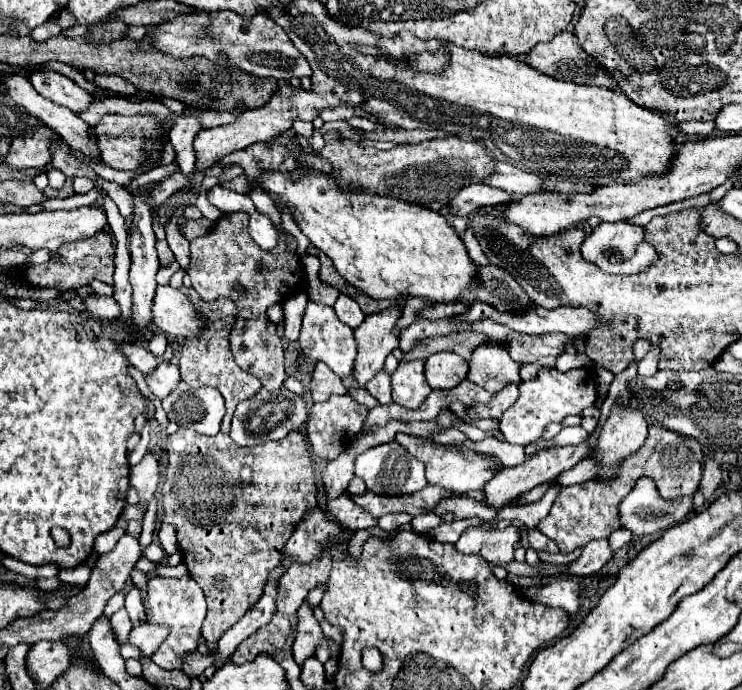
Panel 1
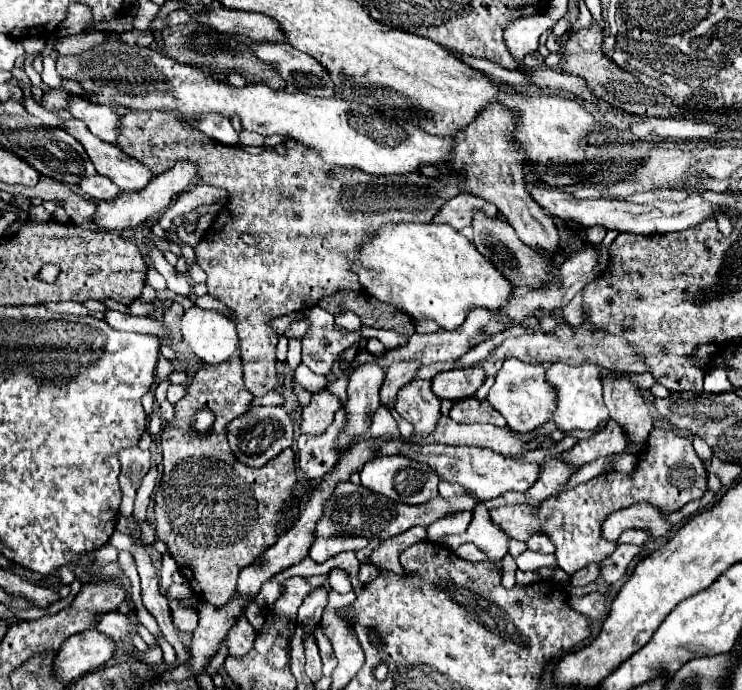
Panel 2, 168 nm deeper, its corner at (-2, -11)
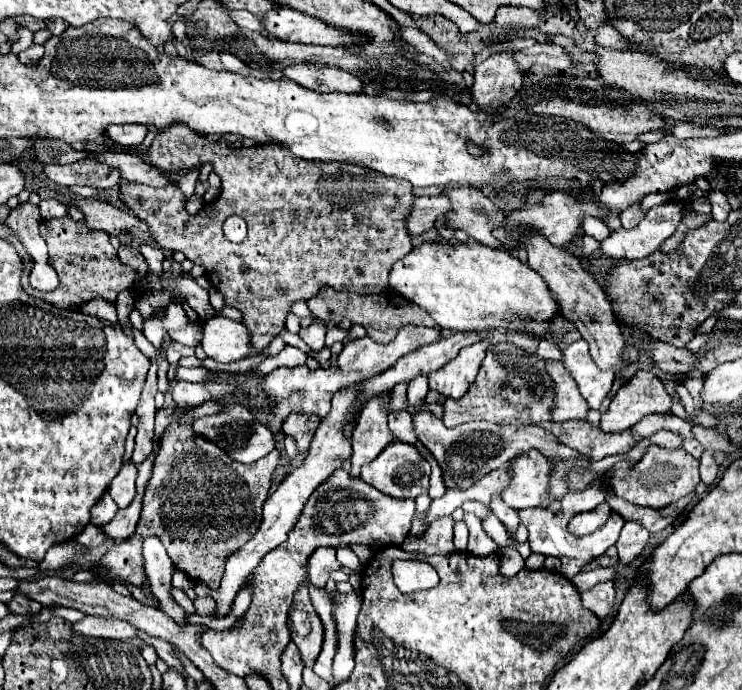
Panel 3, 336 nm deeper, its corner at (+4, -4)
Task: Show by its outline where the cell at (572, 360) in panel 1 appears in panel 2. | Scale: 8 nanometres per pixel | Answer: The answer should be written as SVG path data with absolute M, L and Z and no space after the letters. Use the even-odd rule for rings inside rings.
M628 374L628 378L638 386L638 388L652 388L656 384L652 374Z

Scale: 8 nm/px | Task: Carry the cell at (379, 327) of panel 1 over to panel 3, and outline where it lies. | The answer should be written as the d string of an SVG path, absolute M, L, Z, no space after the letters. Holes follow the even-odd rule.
M352 385L352 389L344 389L340 393L336 393L336 397L332 399L332 409L330 413L322 419L322 423L318 425L316 433L314 433L314 439L308 447L308 457L302 461L302 465L284 477L284 481L278 485L278 489L268 495L268 499L264 501L264 517L262 517L262 525L260 529L256 531L256 535L244 545L240 547L236 553L230 555L228 563L226 563L226 573L222 577L222 585L220 589L211 590L206 585L196 583L193 586L195 592L203 592L203 595L210 595L216 599L218 603L218 609L216 609L216 615L226 615L230 613L232 609L232 601L236 597L236 593L240 591L242 583L246 581L246 577L252 573L252 569L256 569L256 565L262 561L262 557L276 549L280 543L284 543L284 539L288 537L290 529L296 525L296 521L300 519L300 513L308 501L308 497L314 493L314 489L324 483L328 479L328 475L332 475L336 469L342 467L342 463L346 459L350 459L352 455L352 445L350 445L350 439L346 437L344 429L346 425L352 425L356 421L348 421L348 409L352 409L352 397L356 397L356 389L360 389L360 385Z

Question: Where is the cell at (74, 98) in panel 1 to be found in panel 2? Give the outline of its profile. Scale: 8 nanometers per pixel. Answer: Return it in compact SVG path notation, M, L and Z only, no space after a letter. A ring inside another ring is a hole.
M72 98L68 112L72 112L74 118L82 120L92 134L96 134L100 140L106 140L110 144L118 144L118 134L122 126L122 114L114 112L108 106L90 104L82 98Z

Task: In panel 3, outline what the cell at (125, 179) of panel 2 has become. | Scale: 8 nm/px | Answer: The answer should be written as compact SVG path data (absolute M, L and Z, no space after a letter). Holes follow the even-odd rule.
M104 149L104 151L94 153L94 157L98 161L104 161L106 165L116 167L120 171L120 177L126 179L128 183L144 183L144 185L152 185L152 187L164 187L168 183L168 179L162 177L154 165L146 163L138 155Z

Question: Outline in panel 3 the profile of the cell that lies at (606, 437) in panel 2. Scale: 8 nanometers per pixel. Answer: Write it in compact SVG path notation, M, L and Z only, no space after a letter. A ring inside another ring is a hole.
M638 371L626 387L614 395L610 409L602 415L604 433L622 433L650 413L668 413L672 399L654 373Z

